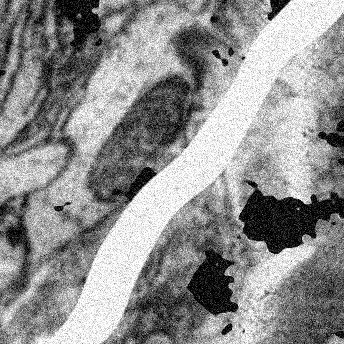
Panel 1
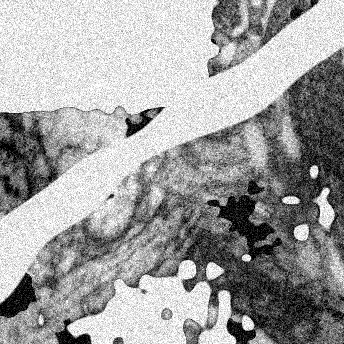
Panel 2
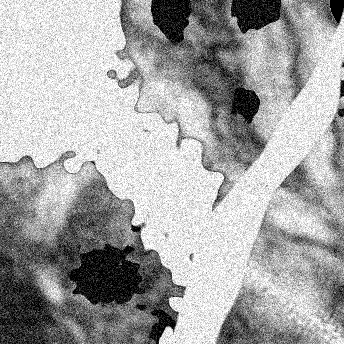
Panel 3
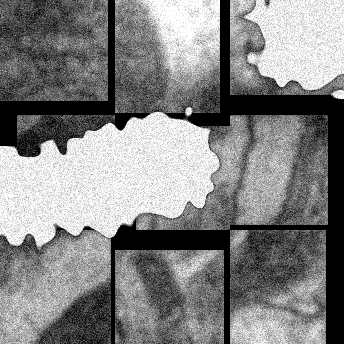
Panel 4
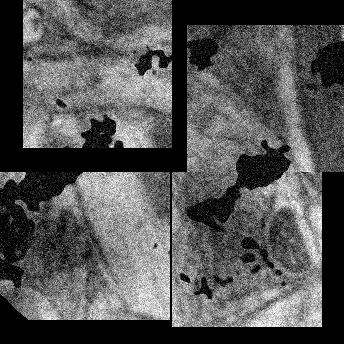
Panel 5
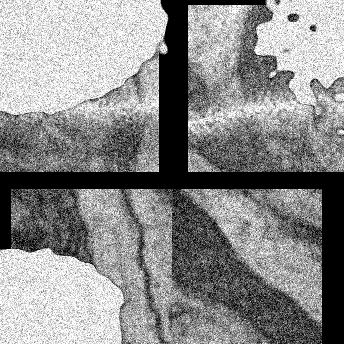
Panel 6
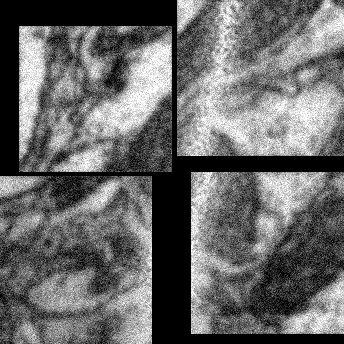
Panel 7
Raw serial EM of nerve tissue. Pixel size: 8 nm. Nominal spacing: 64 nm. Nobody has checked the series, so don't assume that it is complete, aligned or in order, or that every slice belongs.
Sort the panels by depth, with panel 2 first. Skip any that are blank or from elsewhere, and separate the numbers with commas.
2, 5, 1, 3, 4, 6, 7

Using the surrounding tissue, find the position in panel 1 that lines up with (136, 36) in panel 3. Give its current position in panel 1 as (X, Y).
(136, 9)

